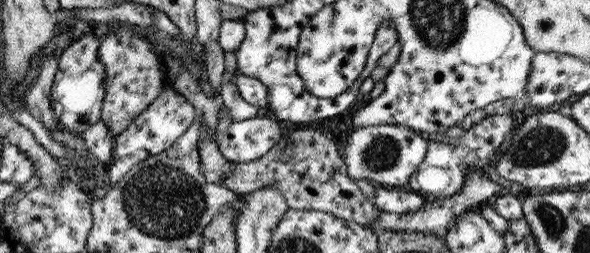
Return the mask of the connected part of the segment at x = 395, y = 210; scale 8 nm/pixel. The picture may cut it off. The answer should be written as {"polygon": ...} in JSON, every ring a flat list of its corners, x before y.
{"polygon":[[377,186,374,204,380,212,394,215,416,213,424,207,429,198,416,192,408,193,397,189,388,190,384,186]]}

